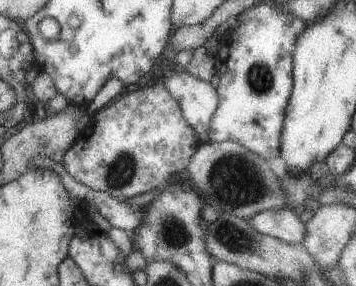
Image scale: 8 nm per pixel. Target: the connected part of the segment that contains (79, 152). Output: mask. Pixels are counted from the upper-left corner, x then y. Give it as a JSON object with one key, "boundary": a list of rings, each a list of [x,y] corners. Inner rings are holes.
{"boundary":[[[159,81],[153,86],[120,95],[114,103],[96,111],[90,122],[77,132],[76,138],[70,148],[65,150],[60,163],[79,183],[93,191],[102,191],[115,199],[122,200],[165,186],[166,180],[172,174],[187,168],[199,143],[192,127],[182,116],[178,103]]]}

